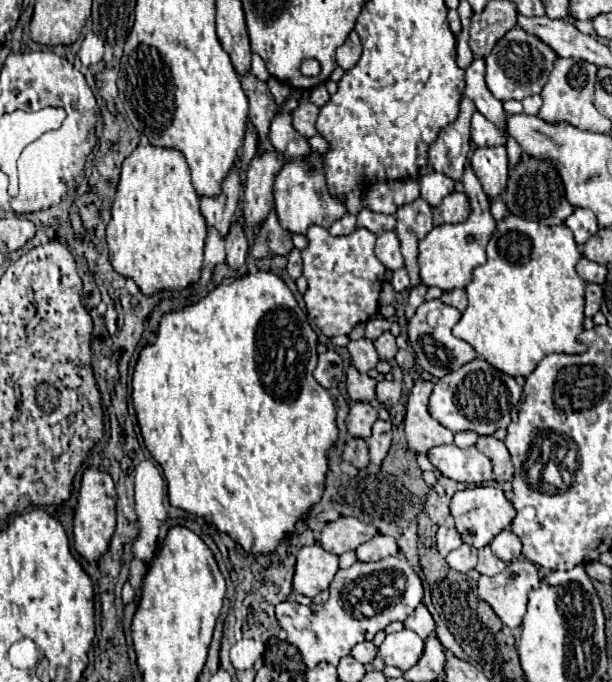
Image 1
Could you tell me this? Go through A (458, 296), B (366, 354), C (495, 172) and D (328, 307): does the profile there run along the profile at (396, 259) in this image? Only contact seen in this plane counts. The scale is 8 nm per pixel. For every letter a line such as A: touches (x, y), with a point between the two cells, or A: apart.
A: apart
B: apart
C: apart
D: touches (377, 256)

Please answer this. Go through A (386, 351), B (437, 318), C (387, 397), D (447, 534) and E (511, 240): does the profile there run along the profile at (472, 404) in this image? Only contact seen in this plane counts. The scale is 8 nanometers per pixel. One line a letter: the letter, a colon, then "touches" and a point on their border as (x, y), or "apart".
A: apart
B: touches (458, 368)
C: apart
D: apart
E: touches (496, 368)

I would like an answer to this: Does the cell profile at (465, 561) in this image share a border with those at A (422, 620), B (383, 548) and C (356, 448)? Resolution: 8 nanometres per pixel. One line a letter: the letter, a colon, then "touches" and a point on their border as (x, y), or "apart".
A: apart
B: apart
C: apart

